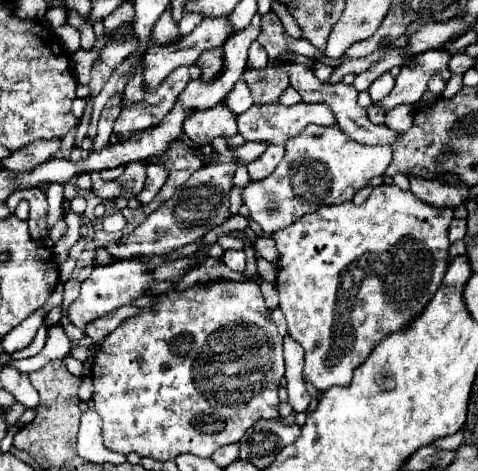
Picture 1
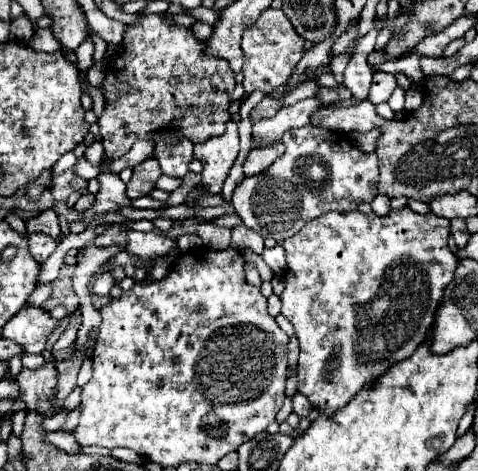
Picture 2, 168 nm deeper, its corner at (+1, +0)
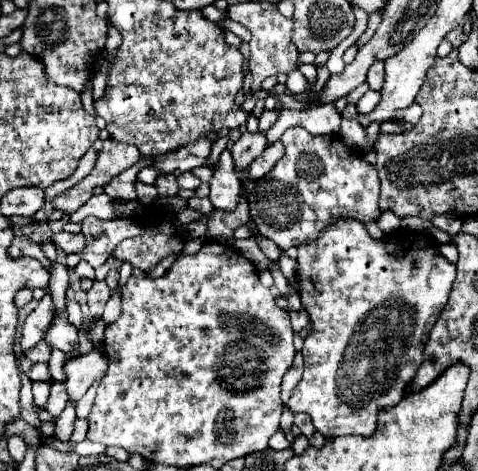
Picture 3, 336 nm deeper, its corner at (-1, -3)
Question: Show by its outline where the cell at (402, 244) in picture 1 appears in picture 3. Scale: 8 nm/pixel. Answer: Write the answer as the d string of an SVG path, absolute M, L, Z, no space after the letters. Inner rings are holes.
M338 221L336 225L332 225L332 229L324 229L324 233L320 233L320 241L314 241L312 245L300 245L300 249L298 249L298 277L300 277L300 287L302 287L300 299L302 299L302 305L304 305L304 309L308 311L308 315L310 315L310 319L314 323L314 331L304 339L304 349L302 349L304 375L302 375L302 381L296 385L296 389L290 395L290 401L286 405L288 405L288 409L292 413L308 413L312 417L314 427L326 439L342 437L342 435L370 437L374 433L376 423L378 423L378 411L394 407L404 397L408 383L412 381L412 377L416 375L416 369L422 363L422 349L424 349L424 343L428 339L428 333L430 333L434 321L438 319L438 315L442 313L442 309L444 309L444 305L448 301L448 293L450 293L450 287L454 283L454 277L456 277L456 267L436 253L436 245L422 249L420 245L422 243L430 243L430 239L426 239L426 237L422 237L418 233L396 235L394 239L396 239L396 243L400 243L404 247L404 255L400 259L394 259L392 255L388 255L386 241L372 239L366 233L366 227L360 225L360 221ZM338 383L348 383L348 393L346 395L340 395L342 391L340 391Z

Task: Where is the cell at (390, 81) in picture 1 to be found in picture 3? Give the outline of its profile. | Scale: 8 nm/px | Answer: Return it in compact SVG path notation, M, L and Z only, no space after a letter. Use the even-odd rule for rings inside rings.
M366 91L366 95L364 95L360 101L356 101L356 111L358 111L360 115L366 115L366 113L370 113L370 111L378 105L378 101L380 101L380 93L376 93L376 91Z

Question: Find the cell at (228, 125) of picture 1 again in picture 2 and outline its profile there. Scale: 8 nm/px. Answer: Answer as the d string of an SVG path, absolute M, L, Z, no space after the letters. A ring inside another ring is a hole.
M230 118L222 136L212 136L206 142L194 144L194 158L204 164L202 182L210 186L212 194L222 192L222 184L238 156L238 124Z

